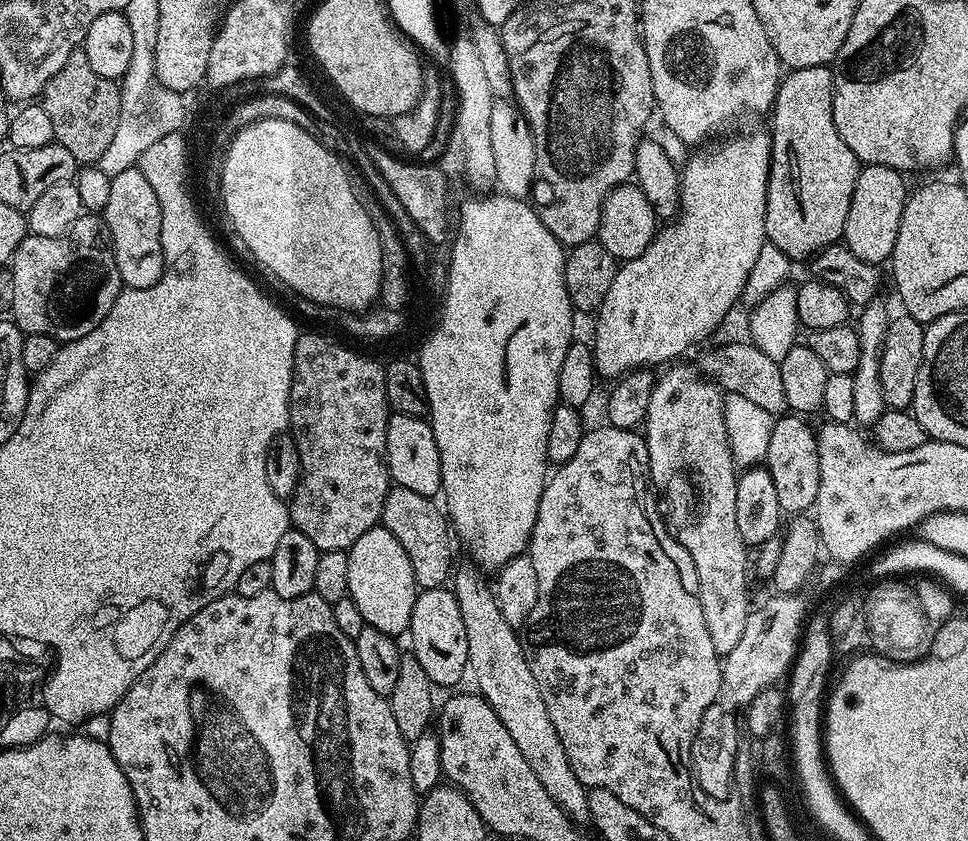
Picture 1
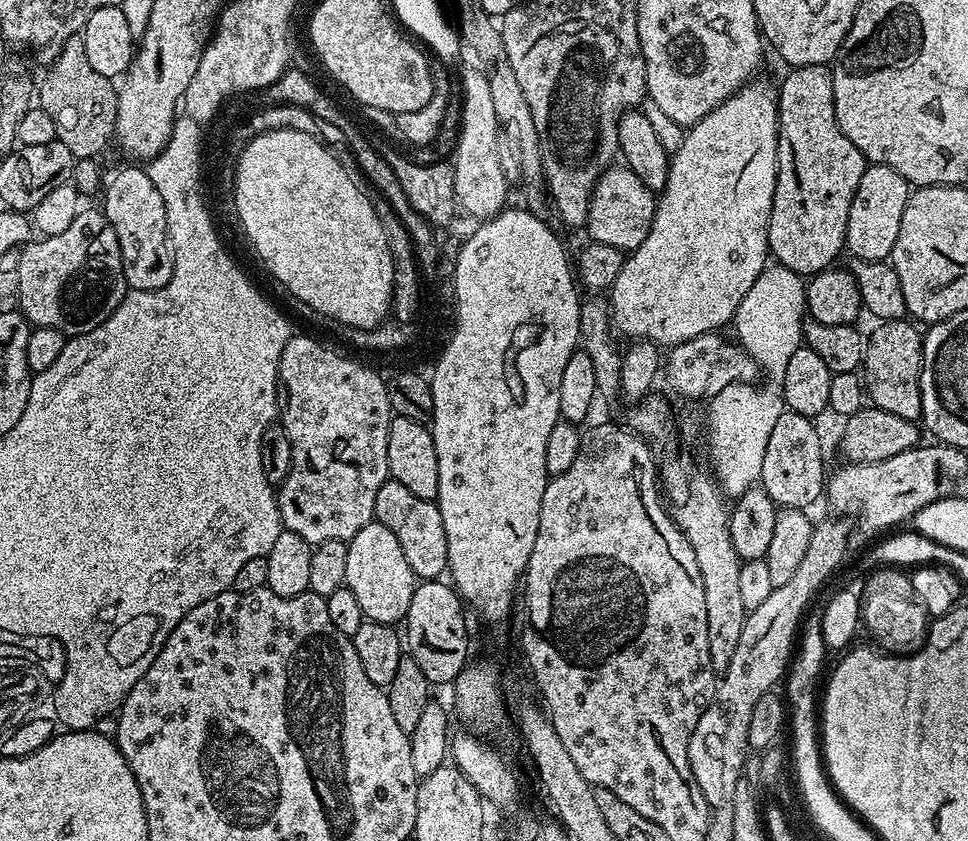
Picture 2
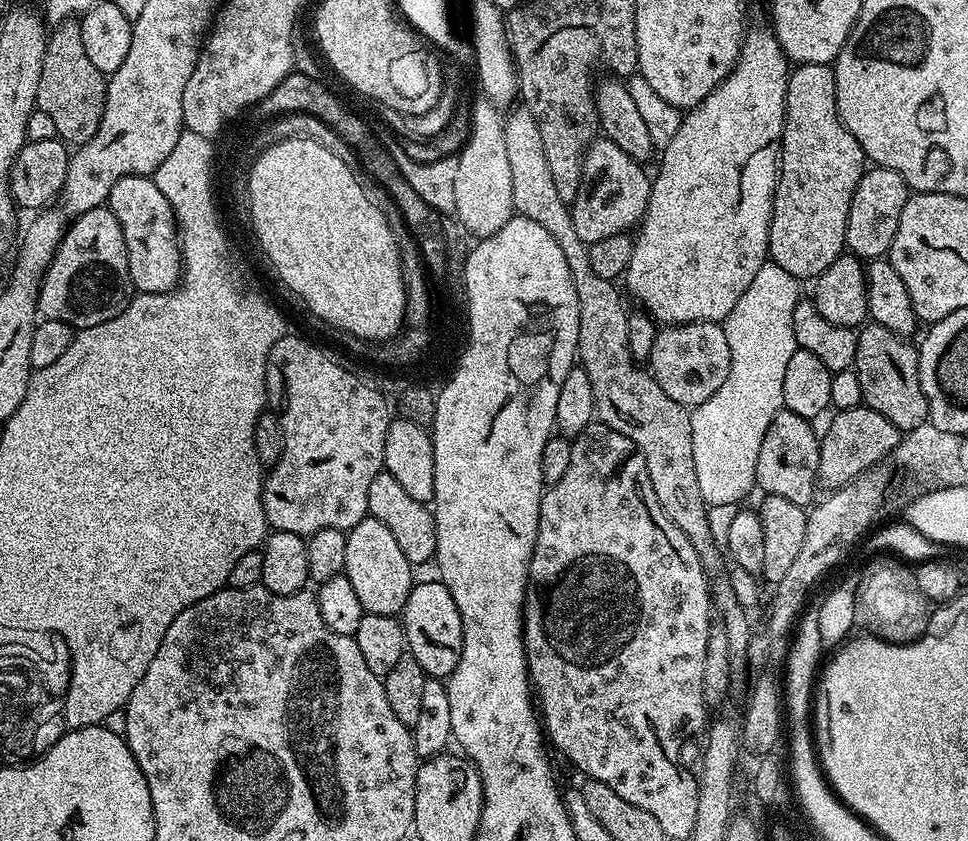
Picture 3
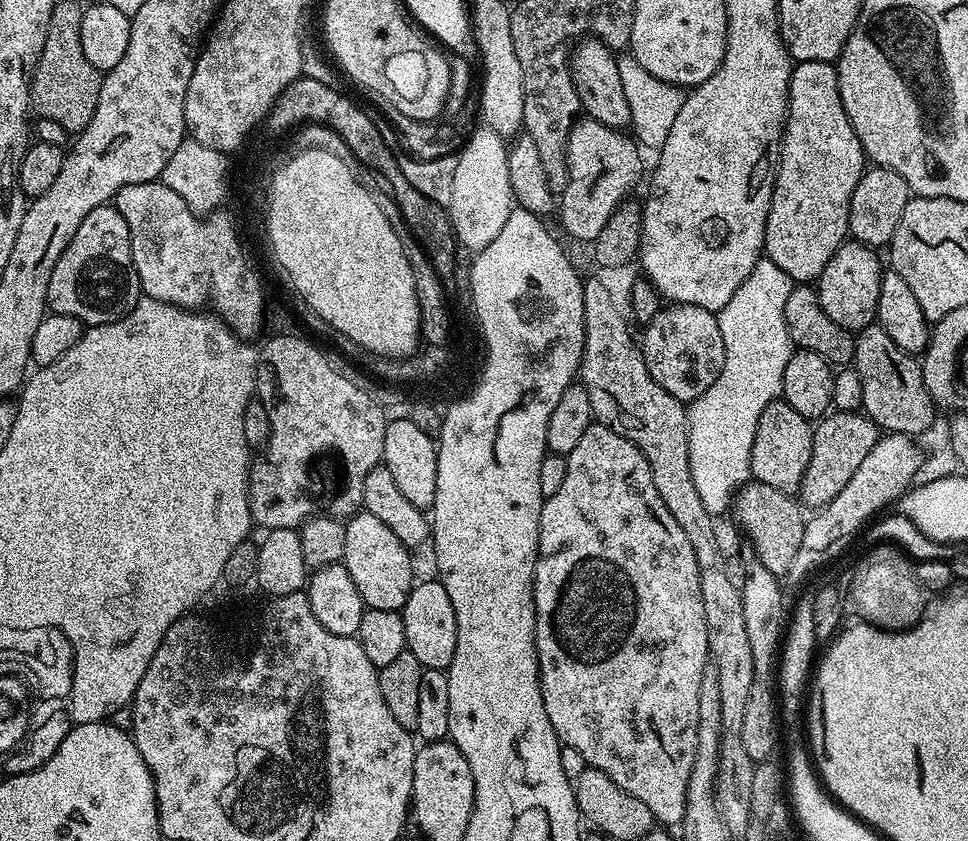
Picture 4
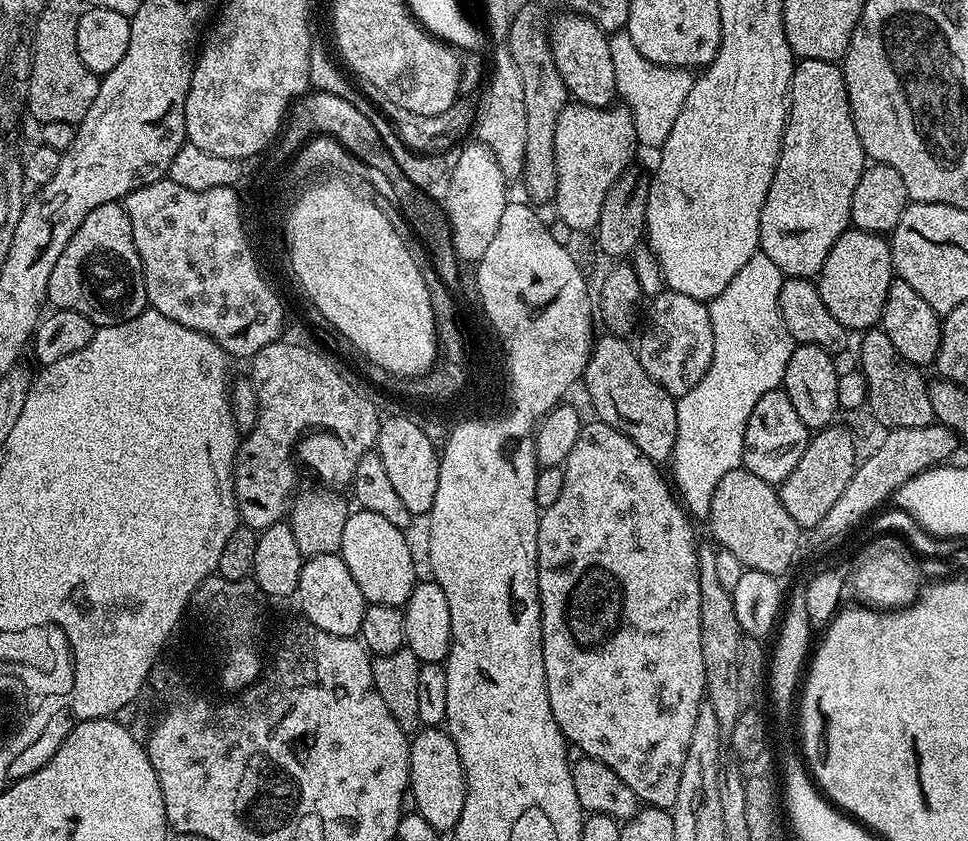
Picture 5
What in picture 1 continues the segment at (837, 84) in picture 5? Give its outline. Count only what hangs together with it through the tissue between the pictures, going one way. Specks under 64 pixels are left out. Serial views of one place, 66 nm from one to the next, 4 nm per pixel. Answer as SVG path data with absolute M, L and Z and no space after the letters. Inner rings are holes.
M831 67L791 69L780 81L770 119L772 169L766 194L766 240L792 262L807 261L843 237L854 182L862 167L834 126Z

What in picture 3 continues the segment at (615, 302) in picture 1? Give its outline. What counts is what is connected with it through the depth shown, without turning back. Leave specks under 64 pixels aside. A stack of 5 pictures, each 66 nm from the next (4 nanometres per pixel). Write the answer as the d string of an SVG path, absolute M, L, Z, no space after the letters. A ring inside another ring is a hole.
M749 27L744 33L740 56L736 60L732 72L702 103L683 113L678 126L678 134L674 134L672 141L659 153L660 173L655 173L652 176L650 202L644 211L644 219L635 233L630 262L628 269L624 271L622 284L626 292L626 287L628 287L629 293L627 292L627 295L629 297L632 295L640 303L637 305L661 325L710 322L711 320L723 322L730 314L730 310L734 310L734 306L738 306L738 298L742 298L742 294L746 294L746 286L750 286L750 282L754 282L754 274L758 274L758 270L762 270L762 266L769 259L768 235L772 221L772 199L776 193L778 145L784 135L784 107L786 106L789 71L790 61L784 55L782 46L771 27Z

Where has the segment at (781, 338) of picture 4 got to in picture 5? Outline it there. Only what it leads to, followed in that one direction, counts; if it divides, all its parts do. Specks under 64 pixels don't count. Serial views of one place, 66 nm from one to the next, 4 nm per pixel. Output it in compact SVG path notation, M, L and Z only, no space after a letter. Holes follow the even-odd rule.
M758 250L750 262L746 262L746 266L742 266L742 270L730 278L730 286L726 286L722 294L707 301L710 326L714 330L714 358L710 362L710 370L706 370L698 386L676 400L678 430L670 461L670 469L676 475L675 489L693 517L707 517L718 482L722 482L730 470L743 465L746 422L750 418L750 410L754 410L754 405L758 403L758 398L770 390L780 388L784 383L786 366L794 347L792 335L780 317L780 291L785 279L778 266L774 266L774 262L770 262L770 258Z

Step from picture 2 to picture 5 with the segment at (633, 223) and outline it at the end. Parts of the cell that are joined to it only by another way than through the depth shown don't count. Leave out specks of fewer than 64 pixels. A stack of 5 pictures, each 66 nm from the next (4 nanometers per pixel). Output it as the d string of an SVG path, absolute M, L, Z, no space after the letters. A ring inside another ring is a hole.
M575 102L565 104L554 126L554 166L558 166L554 209L566 227L588 233L595 229L598 214L602 214L602 202L606 202L606 194L610 194L610 186L628 171L633 163L632 151L637 148L634 118L628 108L595 108Z

